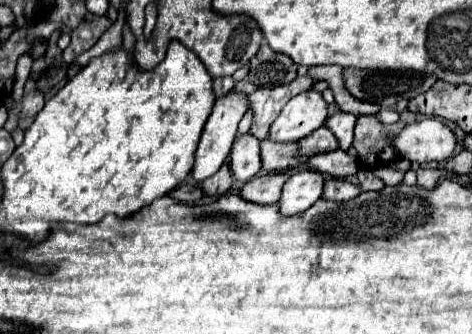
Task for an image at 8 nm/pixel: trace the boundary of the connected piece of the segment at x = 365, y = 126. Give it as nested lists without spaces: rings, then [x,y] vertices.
[[[359,115],[355,123],[353,147],[357,149],[359,163],[365,169],[375,169],[397,159],[397,153],[391,149],[389,143],[405,127],[403,121],[383,125],[377,119],[377,115]]]

